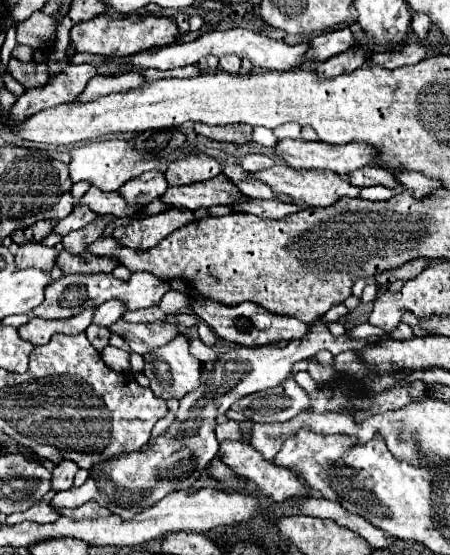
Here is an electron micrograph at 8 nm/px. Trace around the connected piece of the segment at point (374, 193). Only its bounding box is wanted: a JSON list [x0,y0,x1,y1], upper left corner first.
[359,185,395,201]

